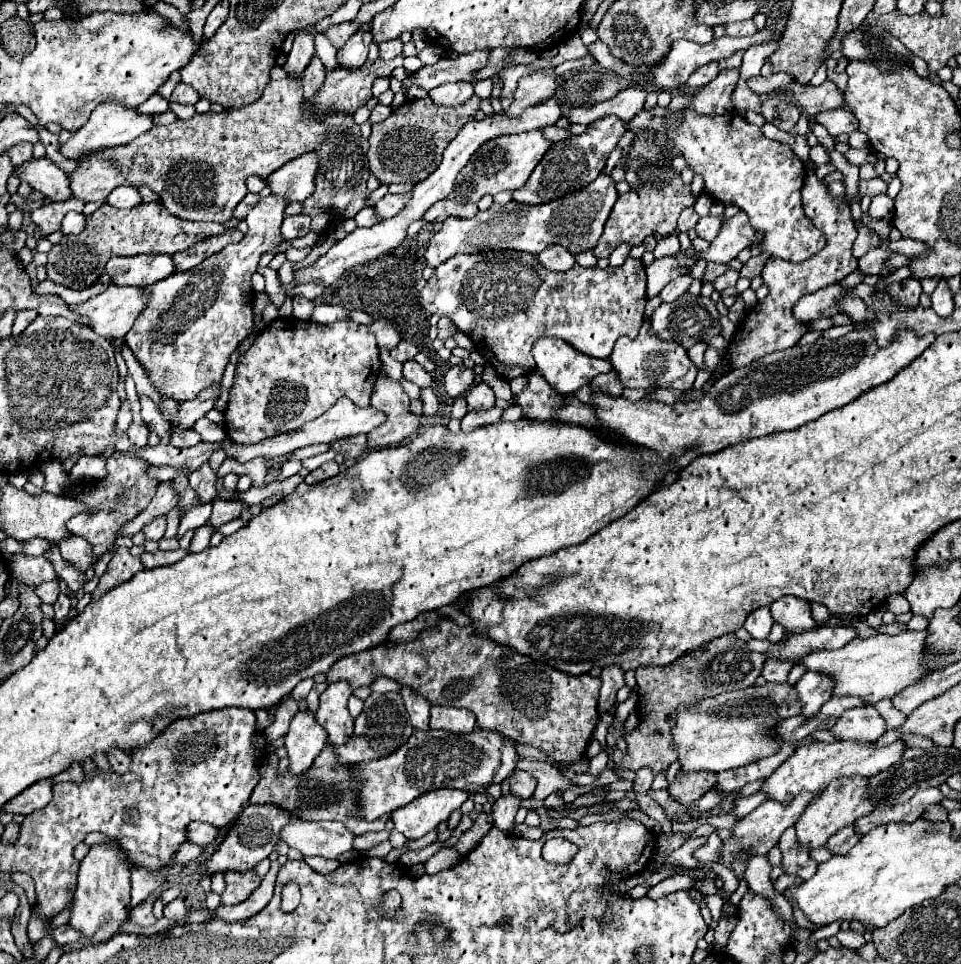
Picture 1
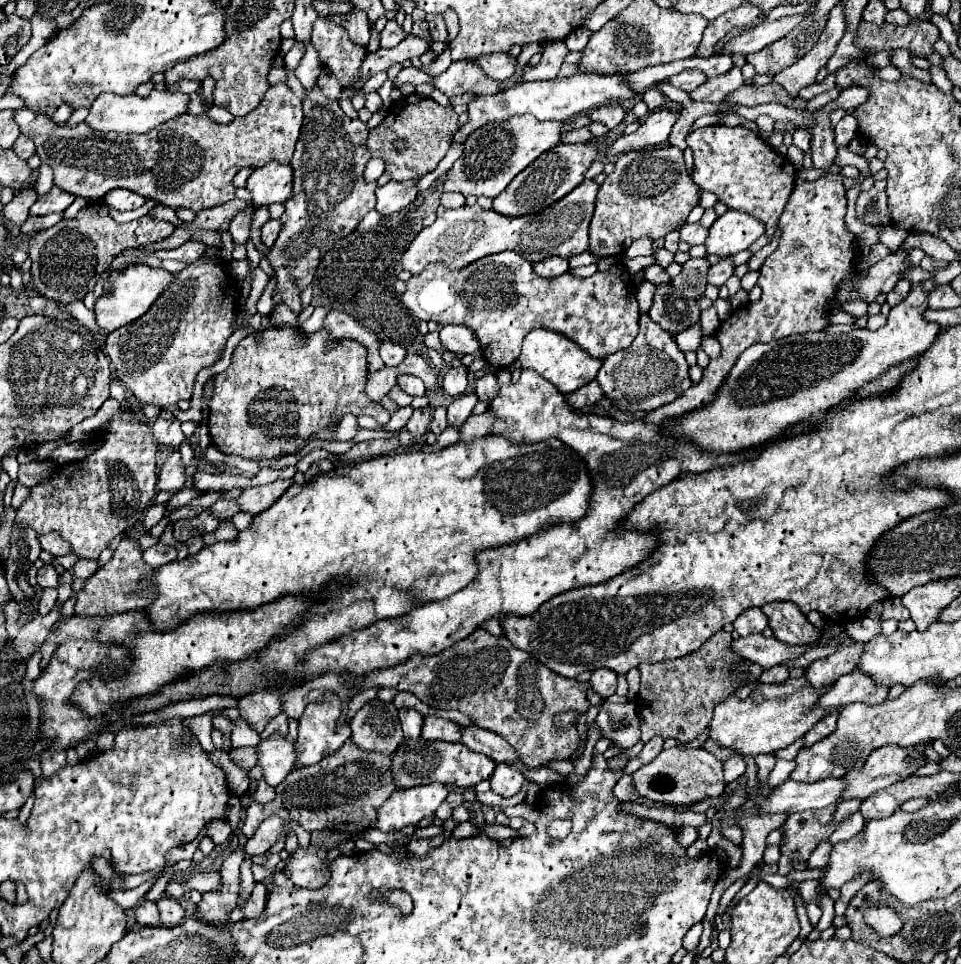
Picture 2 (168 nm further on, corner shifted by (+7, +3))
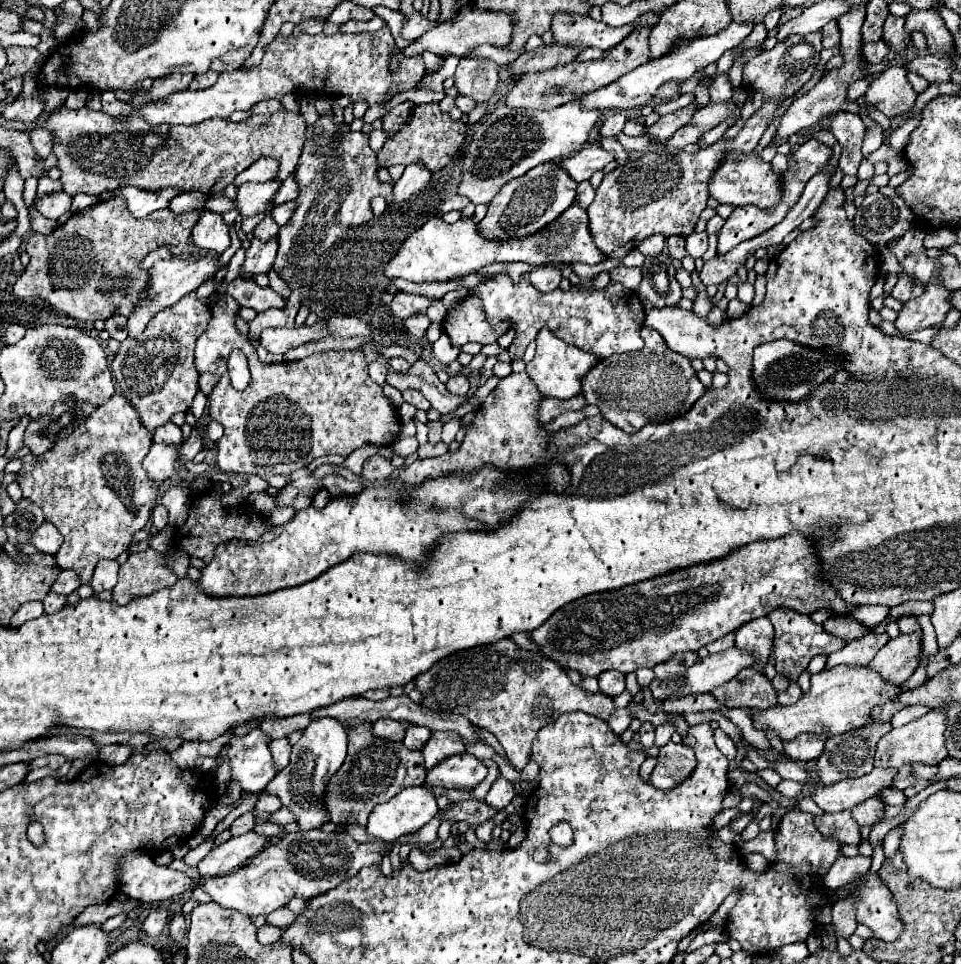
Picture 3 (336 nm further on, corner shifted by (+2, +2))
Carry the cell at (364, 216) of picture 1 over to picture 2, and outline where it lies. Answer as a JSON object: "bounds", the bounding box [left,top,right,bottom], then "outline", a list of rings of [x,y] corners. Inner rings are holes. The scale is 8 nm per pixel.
{"bounds":[440,192,464,208],"outline":[[[444,192],[442,198],[440,198],[440,206],[442,208],[460,208],[460,206],[464,206],[464,196],[462,194]]]}

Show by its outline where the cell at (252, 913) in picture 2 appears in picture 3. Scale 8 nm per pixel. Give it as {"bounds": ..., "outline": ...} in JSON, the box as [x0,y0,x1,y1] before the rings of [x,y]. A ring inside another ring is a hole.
{"bounds":[267,907,295,927],"outline":[[[281,907],[273,913],[267,915],[267,925],[273,925],[273,927],[287,927],[287,923],[293,923],[295,915],[287,909],[287,907]]]}

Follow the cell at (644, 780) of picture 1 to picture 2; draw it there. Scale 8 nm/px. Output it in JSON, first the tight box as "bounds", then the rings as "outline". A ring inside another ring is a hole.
{"bounds":[640,736,664,764],"outline":[[[656,736],[656,738],[652,738],[650,742],[646,742],[646,744],[644,744],[644,748],[642,748],[642,752],[640,752],[640,756],[642,756],[644,764],[652,762],[652,760],[660,754],[662,744],[664,744],[664,738],[658,738],[658,736]]]}

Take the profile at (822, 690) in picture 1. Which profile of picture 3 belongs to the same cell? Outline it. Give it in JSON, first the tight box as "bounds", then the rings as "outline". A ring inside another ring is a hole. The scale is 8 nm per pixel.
{"bounds":[827,633,889,669],"outline":[[[869,633],[863,635],[859,639],[849,641],[843,649],[831,653],[827,657],[827,669],[835,667],[835,665],[851,665],[851,667],[863,667],[869,665],[869,661],[875,657],[875,653],[889,641],[889,635],[877,635],[877,633]]]}

